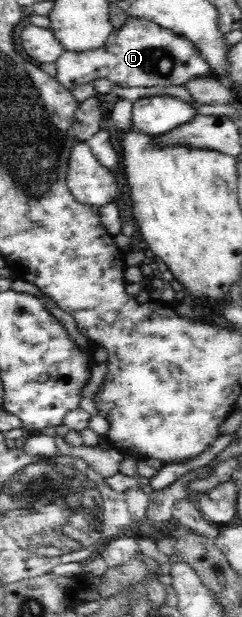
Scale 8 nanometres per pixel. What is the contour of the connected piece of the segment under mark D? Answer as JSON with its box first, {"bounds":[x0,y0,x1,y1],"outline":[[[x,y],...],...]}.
{"bounds":[55,16,211,90],"outline":[[[130,16],[119,29],[113,29],[104,46],[84,52],[66,50],[55,60],[55,68],[55,79],[68,90],[88,84],[96,78],[106,78],[128,88],[180,86],[192,78],[211,73],[210,65],[192,41],[148,19]]]}

